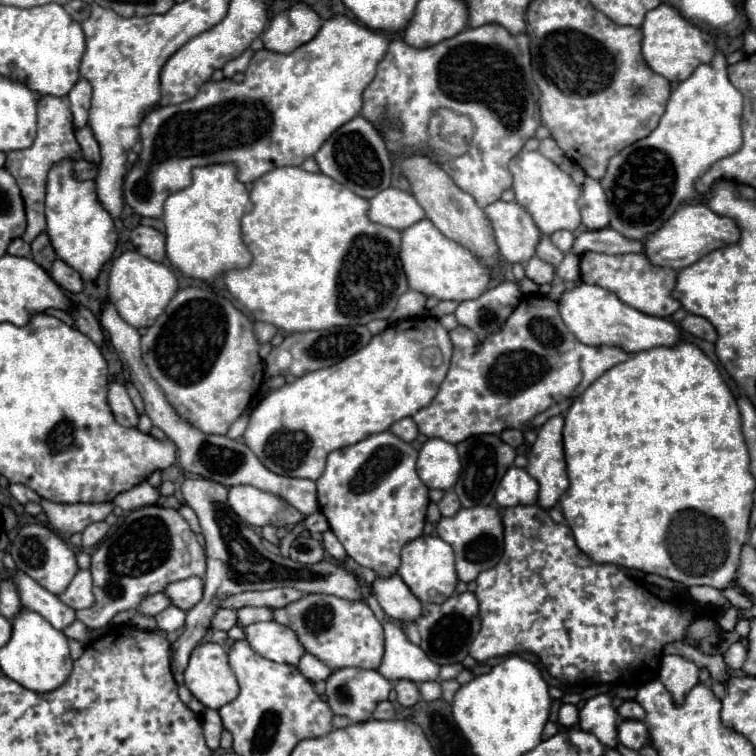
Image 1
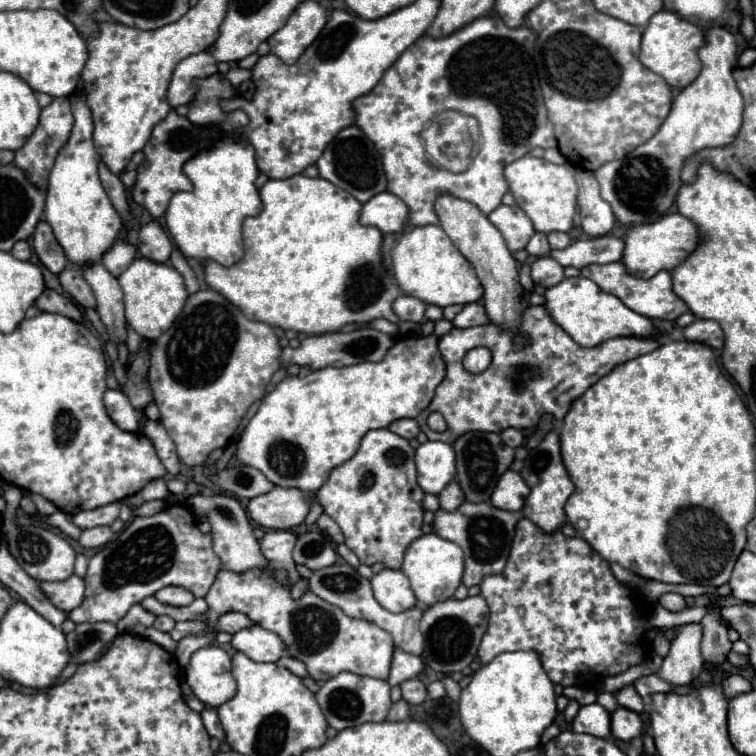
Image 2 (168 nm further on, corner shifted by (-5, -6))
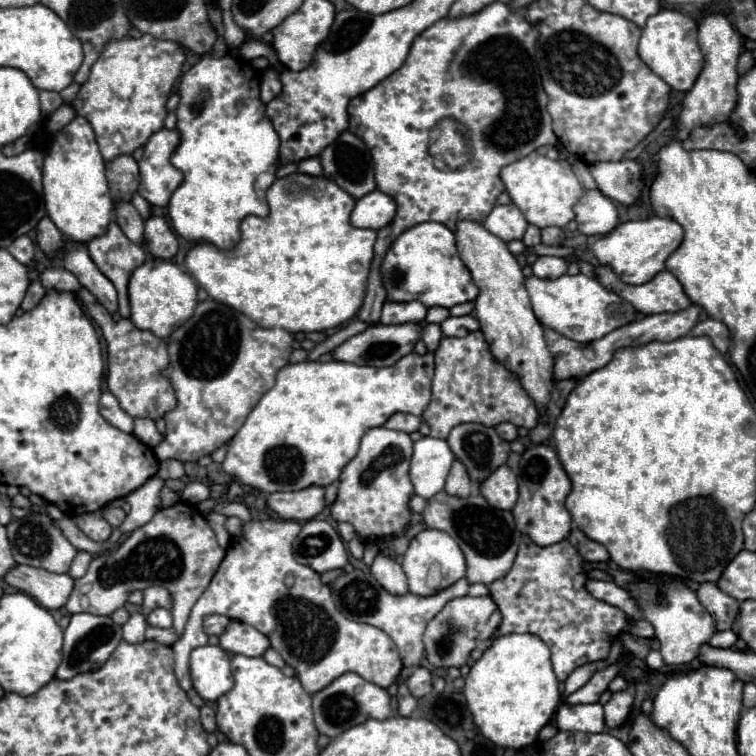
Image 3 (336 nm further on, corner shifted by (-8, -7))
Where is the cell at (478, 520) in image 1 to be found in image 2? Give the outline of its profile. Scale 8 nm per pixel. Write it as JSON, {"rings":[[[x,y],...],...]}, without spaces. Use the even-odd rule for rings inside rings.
{"rings":[[[463,502],[455,512],[445,512],[445,510],[437,510],[435,512],[435,520],[433,520],[433,530],[445,538],[455,542],[457,546],[461,546],[463,554],[465,554],[465,574],[463,574],[463,584],[467,588],[479,584],[485,576],[491,574],[501,574],[507,556],[509,556],[509,548],[513,542],[513,534],[515,534],[515,524],[517,518],[513,516],[513,512],[507,510],[497,510],[491,504],[473,504],[473,502]]]}

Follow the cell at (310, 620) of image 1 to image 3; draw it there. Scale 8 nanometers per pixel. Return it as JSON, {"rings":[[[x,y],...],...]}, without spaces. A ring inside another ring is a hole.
{"rings":[[[282,519],[248,521],[244,523],[240,539],[232,539],[226,549],[226,557],[222,559],[208,589],[196,601],[184,635],[172,645],[176,659],[176,677],[184,691],[192,689],[188,677],[190,651],[208,643],[202,621],[212,613],[248,623],[264,633],[270,639],[270,647],[274,647],[282,655],[286,665],[290,665],[298,673],[304,691],[308,691],[310,695],[324,689],[328,683],[348,671],[384,689],[398,679],[402,659],[392,639],[378,627],[346,619],[336,609],[332,589],[322,583],[320,573],[300,565],[294,559],[292,541],[300,533],[300,527],[302,525],[298,521]],[[288,575],[294,577],[292,587],[284,583]]]}

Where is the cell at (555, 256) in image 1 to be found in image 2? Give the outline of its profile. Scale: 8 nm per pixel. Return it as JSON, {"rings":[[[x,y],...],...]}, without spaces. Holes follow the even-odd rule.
{"rings":[[[537,232],[531,240],[529,240],[529,244],[527,244],[527,254],[529,256],[535,256],[535,258],[539,258],[539,256],[549,256],[549,252],[551,252],[551,246],[549,246],[549,240],[547,240],[547,236],[545,234],[541,234],[541,232]]]}

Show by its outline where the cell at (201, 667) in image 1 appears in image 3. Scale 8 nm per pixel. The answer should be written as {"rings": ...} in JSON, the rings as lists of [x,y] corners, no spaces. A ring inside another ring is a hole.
{"rings":[[[218,645],[196,647],[190,653],[190,677],[204,701],[216,701],[232,689],[230,653]]]}

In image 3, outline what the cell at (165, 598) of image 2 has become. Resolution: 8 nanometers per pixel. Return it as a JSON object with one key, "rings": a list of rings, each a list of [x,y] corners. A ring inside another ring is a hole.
{"rings":[[[146,587],[142,593],[144,593],[144,601],[142,601],[144,615],[148,615],[148,611],[156,607],[164,607],[164,609],[172,607],[172,597],[164,587]]]}

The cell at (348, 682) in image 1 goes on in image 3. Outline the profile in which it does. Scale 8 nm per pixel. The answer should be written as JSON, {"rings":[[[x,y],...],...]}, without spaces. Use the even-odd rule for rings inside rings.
{"rings":[[[344,673],[336,681],[332,681],[328,687],[312,695],[312,709],[314,709],[314,723],[318,733],[334,739],[342,731],[364,723],[366,719],[388,719],[392,715],[390,709],[390,695],[386,689],[364,681],[356,673]]]}

